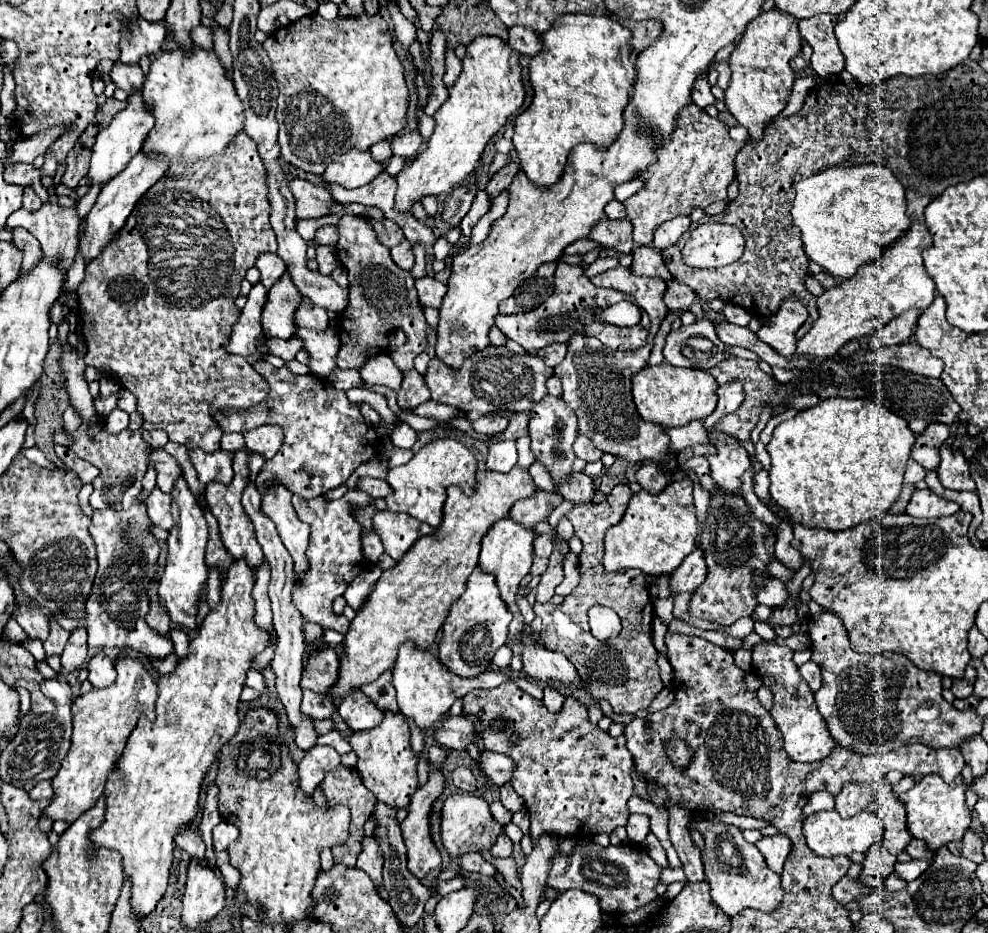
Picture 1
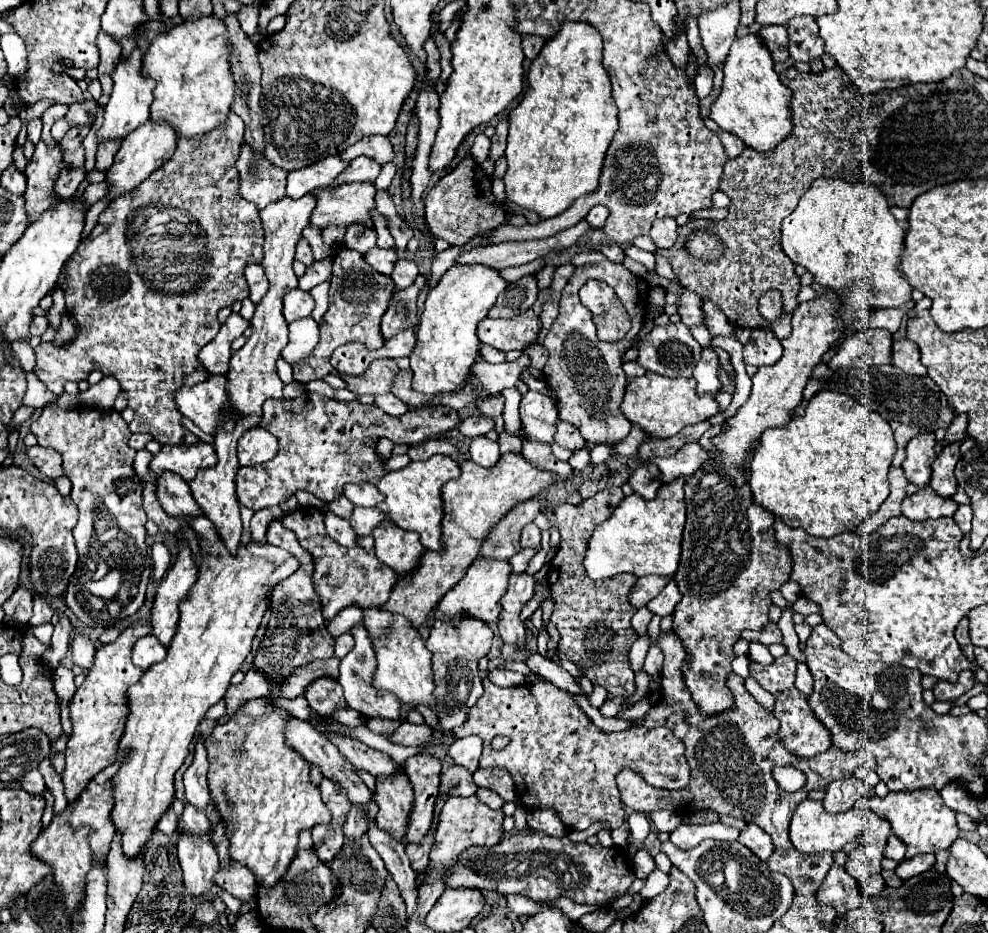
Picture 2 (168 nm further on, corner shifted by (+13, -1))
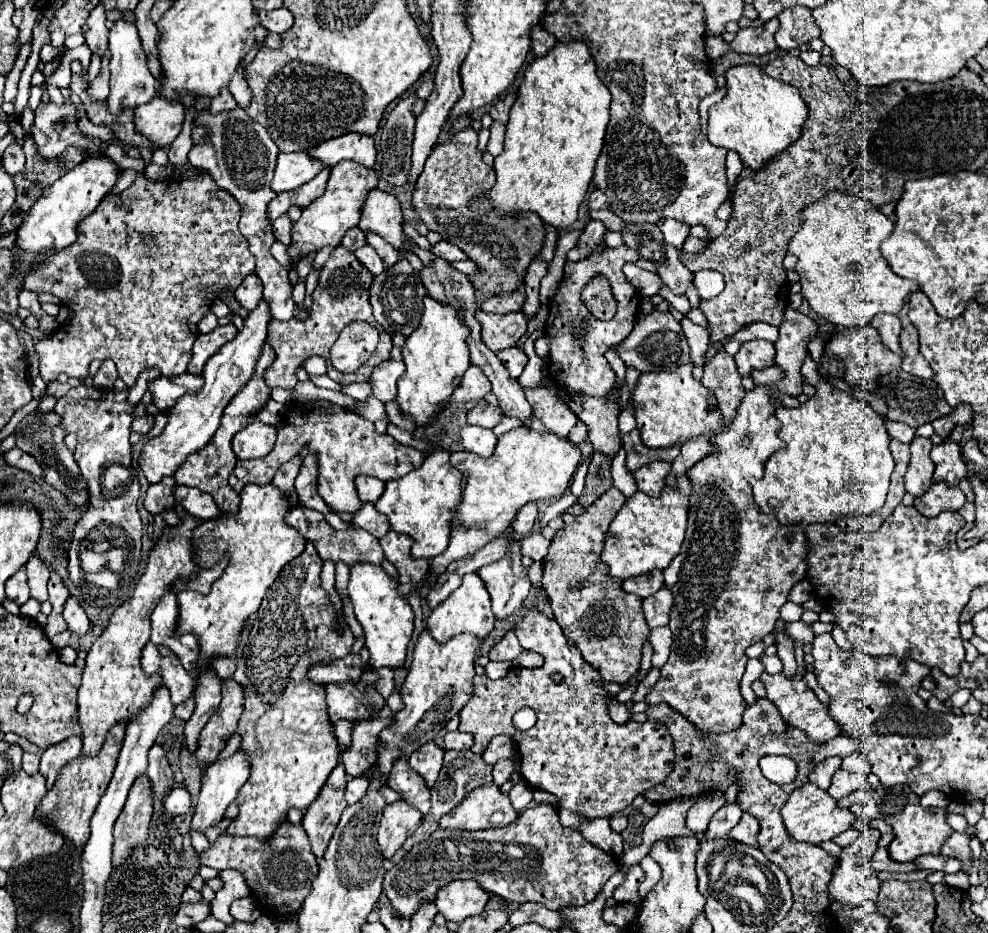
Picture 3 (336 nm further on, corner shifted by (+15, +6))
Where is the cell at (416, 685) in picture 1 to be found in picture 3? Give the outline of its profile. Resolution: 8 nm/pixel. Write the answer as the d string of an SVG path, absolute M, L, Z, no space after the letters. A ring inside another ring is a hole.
M370 563L356 565L354 571L350 571L348 595L352 599L356 619L360 621L366 635L366 647L370 651L372 669L380 671L382 667L404 667L408 645L414 631L414 611L406 597L396 593L396 581L392 581L382 567L374 567Z

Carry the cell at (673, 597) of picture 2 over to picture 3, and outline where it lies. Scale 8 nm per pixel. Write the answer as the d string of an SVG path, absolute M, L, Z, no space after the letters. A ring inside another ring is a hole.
M662 587L656 595L648 597L642 601L642 611L646 617L648 627L660 627L660 625L668 625L668 613L674 605L674 597L672 591L668 591L668 587Z

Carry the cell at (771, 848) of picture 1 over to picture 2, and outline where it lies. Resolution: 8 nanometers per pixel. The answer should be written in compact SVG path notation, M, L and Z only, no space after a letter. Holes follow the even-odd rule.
M746 824L746 828L740 832L740 838L738 838L738 842L740 844L744 844L746 848L750 848L760 860L768 860L770 858L770 854L774 852L774 844L772 844L772 840L770 840L770 836L762 830L762 828L758 828L758 826L754 826L754 824Z

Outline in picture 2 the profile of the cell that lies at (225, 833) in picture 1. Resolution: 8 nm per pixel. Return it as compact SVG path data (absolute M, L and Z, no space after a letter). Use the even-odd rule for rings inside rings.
M186 804L184 806L184 812L182 812L182 822L178 824L178 830L180 832L194 832L194 834L206 834L212 830L204 810L198 810L196 806L192 804Z

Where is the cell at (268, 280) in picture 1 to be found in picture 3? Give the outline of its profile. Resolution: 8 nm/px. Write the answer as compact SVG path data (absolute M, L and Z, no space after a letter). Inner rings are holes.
M250 273L244 283L236 289L236 301L240 301L240 305L248 311L258 307L258 303L262 301L262 283L256 273Z

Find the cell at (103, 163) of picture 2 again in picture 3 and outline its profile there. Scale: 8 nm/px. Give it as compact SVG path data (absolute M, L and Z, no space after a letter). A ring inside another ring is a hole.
M98 5L90 17L88 17L88 35L86 35L86 43L90 47L92 53L104 57L108 53L108 29L104 25L106 21L106 13L104 7Z

